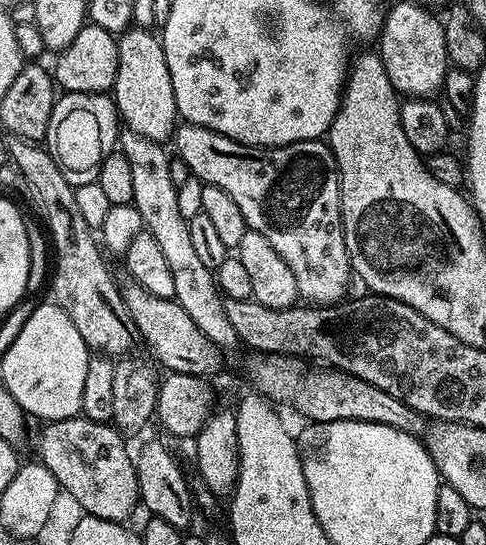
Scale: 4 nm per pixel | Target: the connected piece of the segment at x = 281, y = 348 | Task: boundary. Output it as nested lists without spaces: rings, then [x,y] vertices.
[[[225,297],[225,314],[228,322],[235,330],[238,342],[242,346],[250,345],[258,354],[279,353],[282,355],[298,355],[310,353],[313,357],[321,357],[322,362],[335,367],[335,331],[321,330],[322,310],[317,307],[294,307],[291,309],[272,309],[263,307],[258,301]]]

